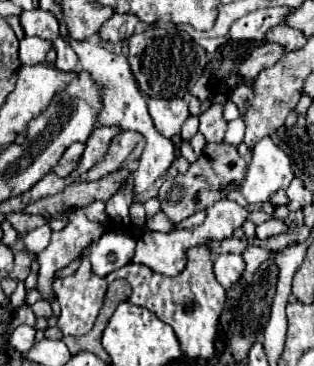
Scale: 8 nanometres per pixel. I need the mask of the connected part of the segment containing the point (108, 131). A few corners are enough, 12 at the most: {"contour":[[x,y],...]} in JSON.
{"contour":[[95,127],[85,143],[79,169],[87,173],[105,157],[121,127]]}

